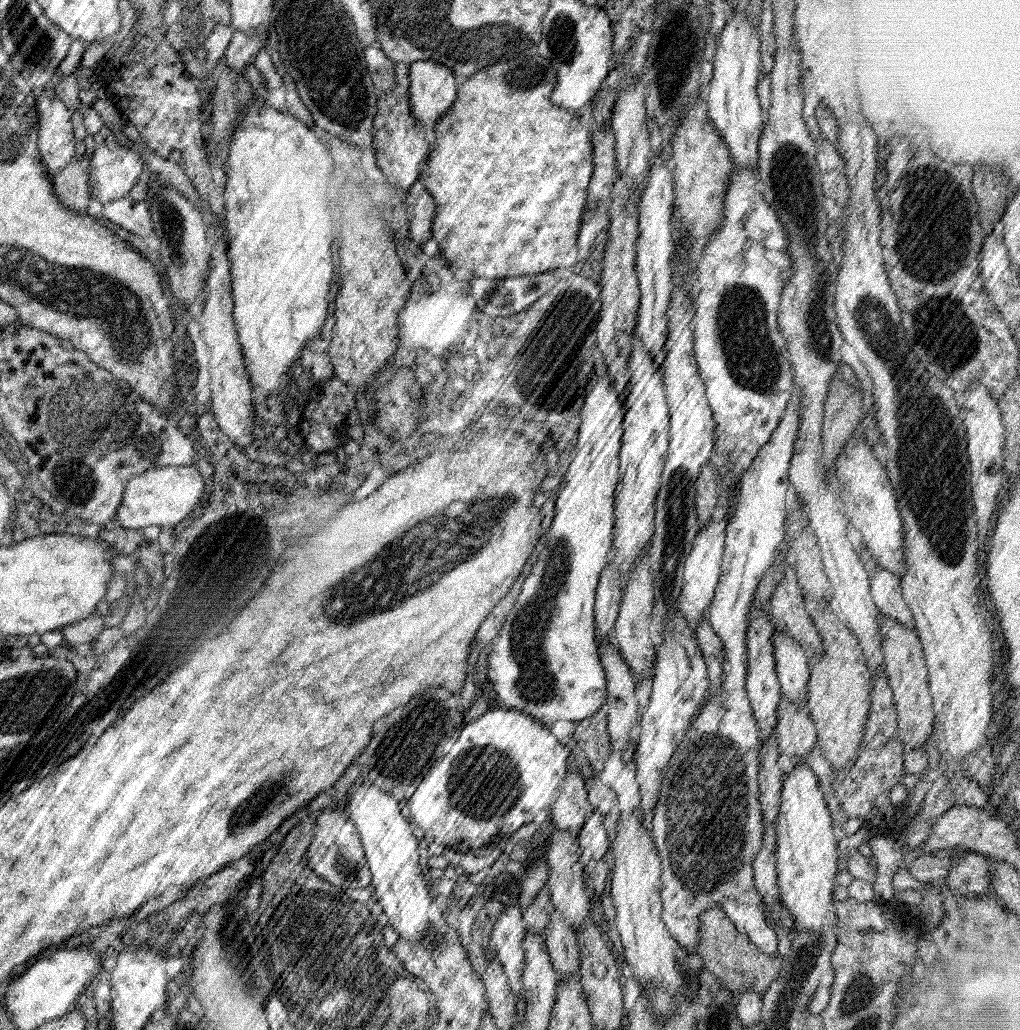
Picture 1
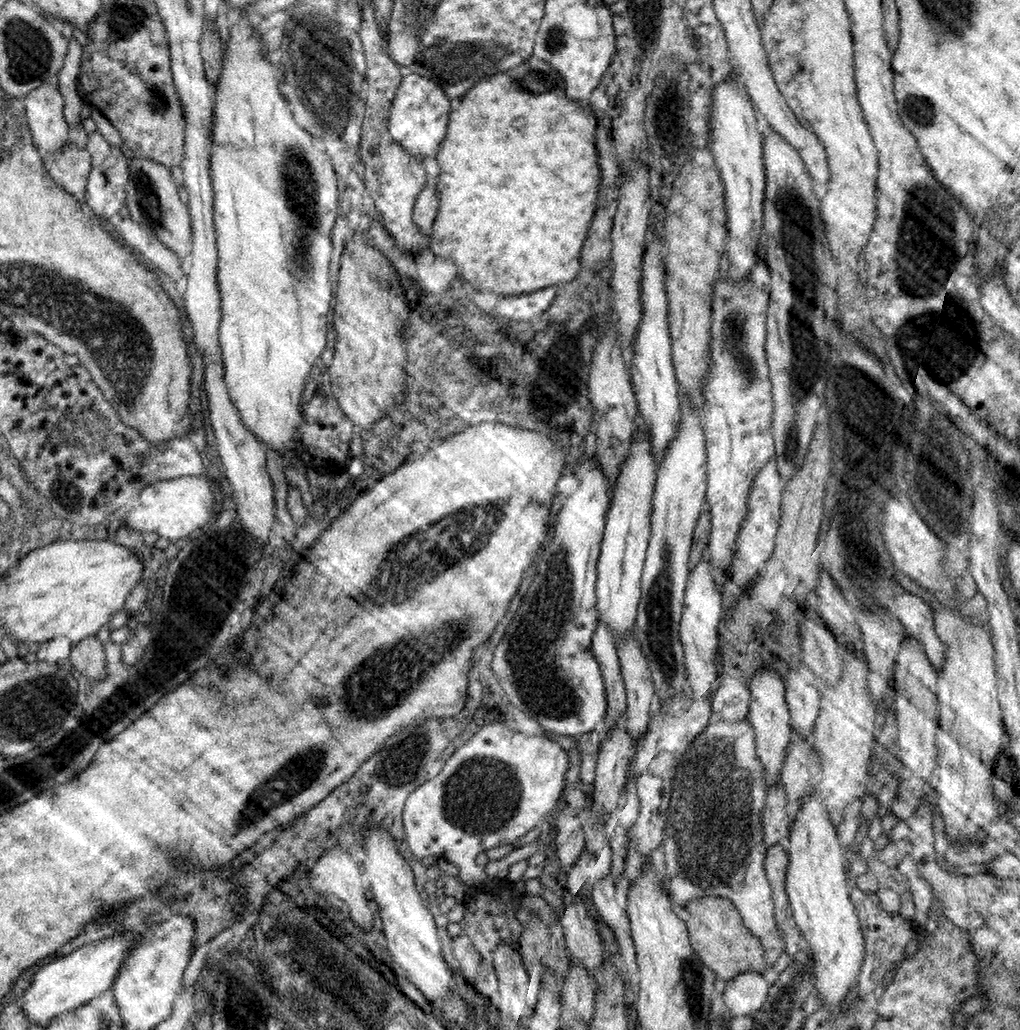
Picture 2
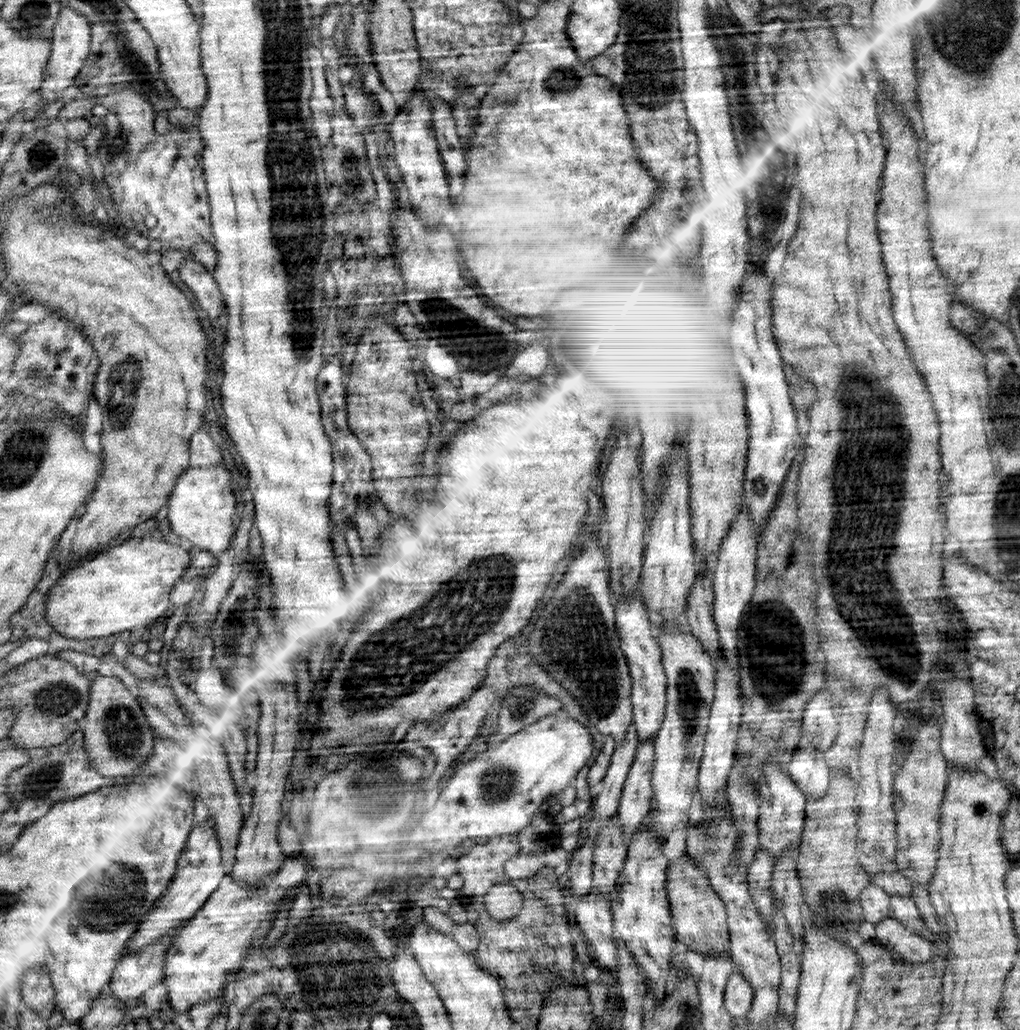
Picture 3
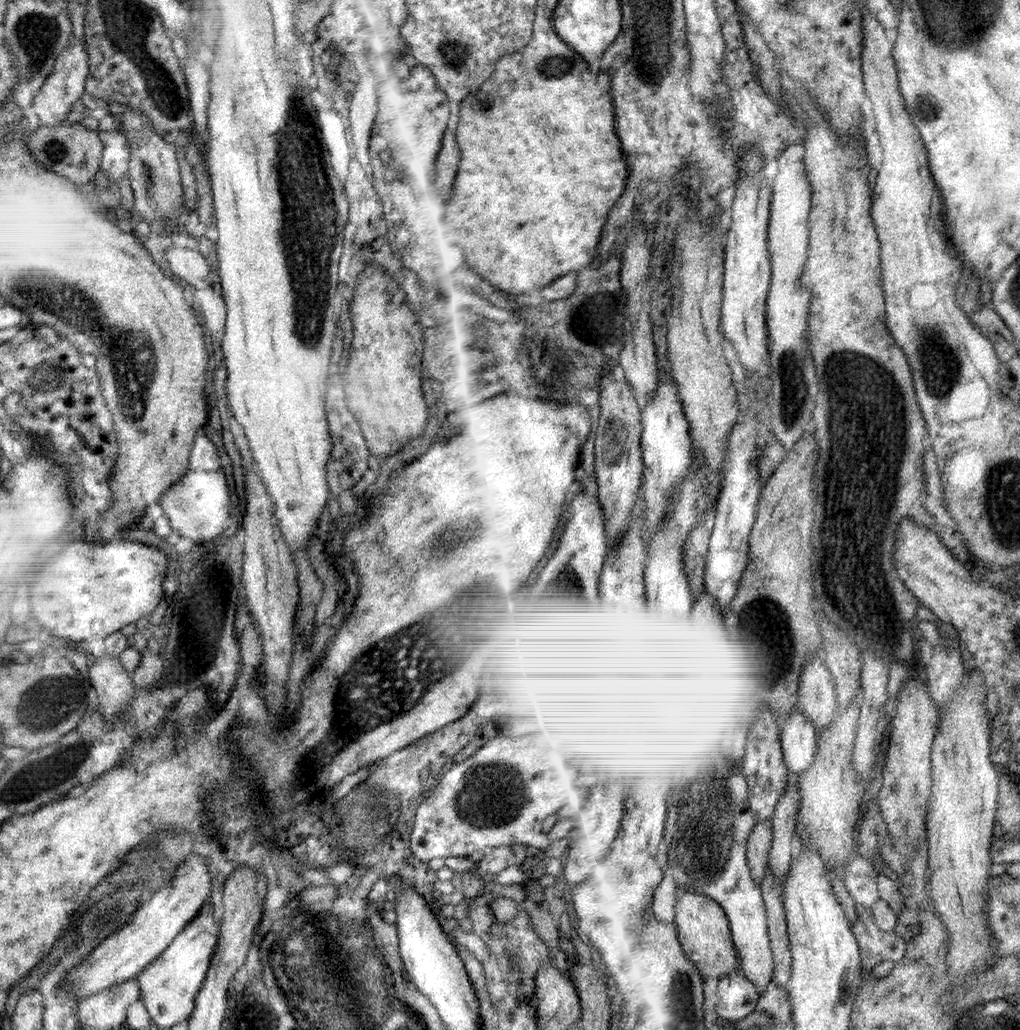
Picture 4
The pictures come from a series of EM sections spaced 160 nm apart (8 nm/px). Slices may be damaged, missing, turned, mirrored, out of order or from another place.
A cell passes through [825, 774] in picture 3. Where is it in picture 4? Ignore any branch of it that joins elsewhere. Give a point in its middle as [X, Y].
[798, 740]

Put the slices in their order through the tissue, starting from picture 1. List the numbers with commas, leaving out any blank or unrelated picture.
1, 2, 4, 3

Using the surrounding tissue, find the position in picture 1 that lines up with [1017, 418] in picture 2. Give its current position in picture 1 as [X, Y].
[1011, 427]

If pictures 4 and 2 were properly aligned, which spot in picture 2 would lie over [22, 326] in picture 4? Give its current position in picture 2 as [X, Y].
[14, 329]

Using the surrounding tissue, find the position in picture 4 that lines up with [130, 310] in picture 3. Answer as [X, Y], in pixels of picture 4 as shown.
[138, 309]

